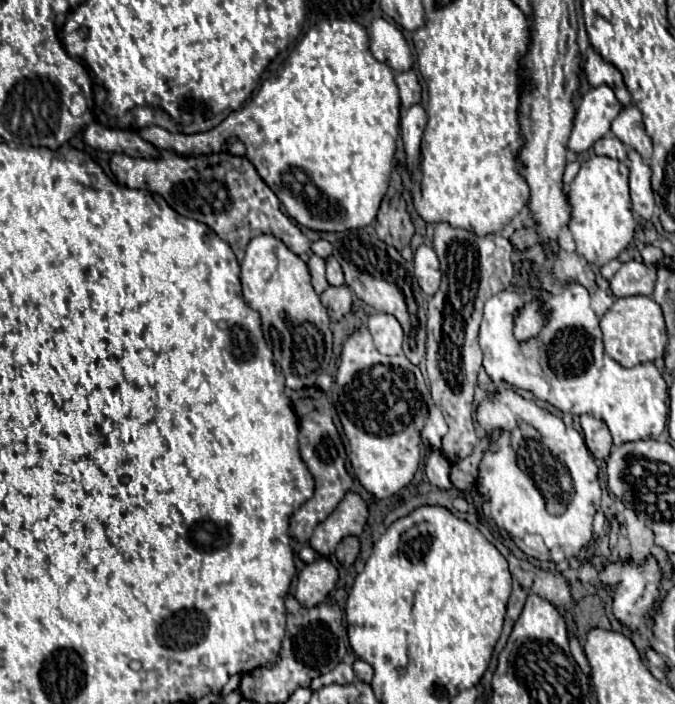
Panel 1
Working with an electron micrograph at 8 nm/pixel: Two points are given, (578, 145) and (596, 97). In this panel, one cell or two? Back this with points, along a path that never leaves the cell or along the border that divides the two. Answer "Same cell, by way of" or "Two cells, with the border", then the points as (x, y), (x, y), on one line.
Same cell, by way of (583, 144), (600, 110)

